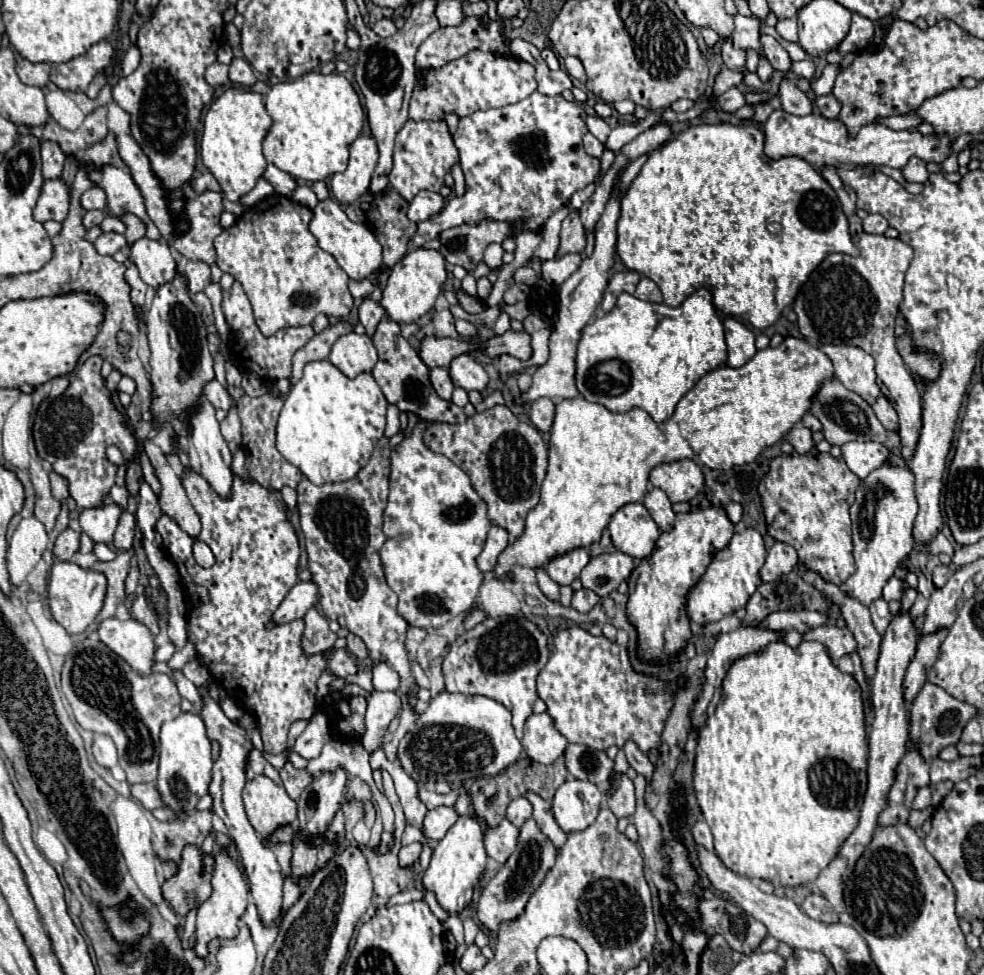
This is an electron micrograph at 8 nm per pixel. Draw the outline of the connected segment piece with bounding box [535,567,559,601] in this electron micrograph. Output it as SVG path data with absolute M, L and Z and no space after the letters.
M537 567L535 573L537 573L537 583L539 583L541 591L543 591L551 601L559 601L559 585L547 575L545 567Z

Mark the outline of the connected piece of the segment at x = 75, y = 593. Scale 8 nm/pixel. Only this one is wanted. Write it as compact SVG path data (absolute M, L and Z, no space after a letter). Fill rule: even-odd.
M55 561L51 579L49 579L49 603L51 603L51 615L53 619L69 633L77 635L87 629L97 617L97 613L103 607L105 599L105 577L101 573L95 573L91 569L81 569L71 561Z

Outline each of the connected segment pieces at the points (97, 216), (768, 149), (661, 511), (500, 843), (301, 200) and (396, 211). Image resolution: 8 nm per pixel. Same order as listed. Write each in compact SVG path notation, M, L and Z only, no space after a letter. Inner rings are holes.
M87 211L87 213L83 215L83 227L85 227L85 229L95 227L95 225L99 225L99 223L103 221L103 217L105 217L103 211Z
M777 109L765 121L765 155L771 159L795 155L811 163L817 171L823 165L839 165L839 163L853 163L853 165L887 165L895 169L903 169L909 157L919 157L925 163L943 163L951 151L953 141L949 135L931 133L921 135L919 131L893 131L887 125L865 125L857 137L847 137L847 129L837 119L825 119L819 115L789 115L783 109Z
M653 487L645 499L643 499L643 505L647 507L647 511L651 513L651 517L655 519L655 523L659 525L661 531L669 531L673 527L673 519L675 519L675 513L671 509L671 501L669 497L665 495L665 491Z
M471 811L469 815L473 819L477 819L481 823L481 827L483 827L487 855L491 859L499 861L499 863L505 863L507 857L515 851L517 837L519 837L519 829L509 819L503 819L499 825L491 827L489 823L483 823L483 819L479 819L479 815L475 815L475 811Z
M307 185L298 186L291 199L295 201L295 203L307 206L310 209L314 208L318 203L315 193Z
M389 191L373 203L375 209L365 213L367 227L383 245L383 267L391 269L407 253L409 239L417 225L407 219L409 203L397 191Z

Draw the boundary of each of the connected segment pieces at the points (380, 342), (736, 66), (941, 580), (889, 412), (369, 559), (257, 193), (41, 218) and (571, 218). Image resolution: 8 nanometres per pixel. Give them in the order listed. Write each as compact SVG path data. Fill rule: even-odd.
M383 319L377 325L377 331L373 335L373 343L379 351L379 361L373 367L371 375L381 387L385 399L393 405L397 405L401 411L407 413L417 413L419 419L425 421L445 421L445 423L465 423L465 411L451 401L443 401L437 397L429 383L429 369L427 365L419 359L417 351L407 343L407 339L399 331L399 323L391 319Z
M727 37L723 39L723 47L721 47L721 55L723 55L723 63L733 69L739 71L745 67L745 51L743 49L735 49L733 47L733 39Z
M937 565L933 569L933 583L935 583L935 587L943 587L949 581L949 577L953 575L953 571L955 569L951 565Z
M879 397L879 399L873 403L873 411L875 411L877 419L881 421L881 425L883 425L887 431L899 431L897 413L895 413L893 405L891 405L885 397Z
M383 437L355 479L327 485L313 485L309 479L303 479L297 487L297 509L307 545L309 571L319 587L321 611L327 619L337 619L341 627L361 637L371 659L395 669L401 677L399 693L409 693L415 703L417 685L403 647L409 623L397 613L397 595L385 581L379 557L379 549L385 543L381 515L389 495L389 455L391 445Z
M259 179L257 181L257 185L247 193L247 195L243 195L243 199L239 201L241 205L245 205L245 207L253 207L255 203L259 203L261 199L265 199L265 197L269 197L273 193L273 185L267 181L267 179Z
M61 179L45 181L33 217L39 223L45 223L49 219L63 221L67 217L67 211L69 211L69 187Z
M569 211L569 215L563 221L563 229L561 229L561 247L559 247L559 255L563 257L567 253L581 253L585 249L585 227L579 219L579 211Z

